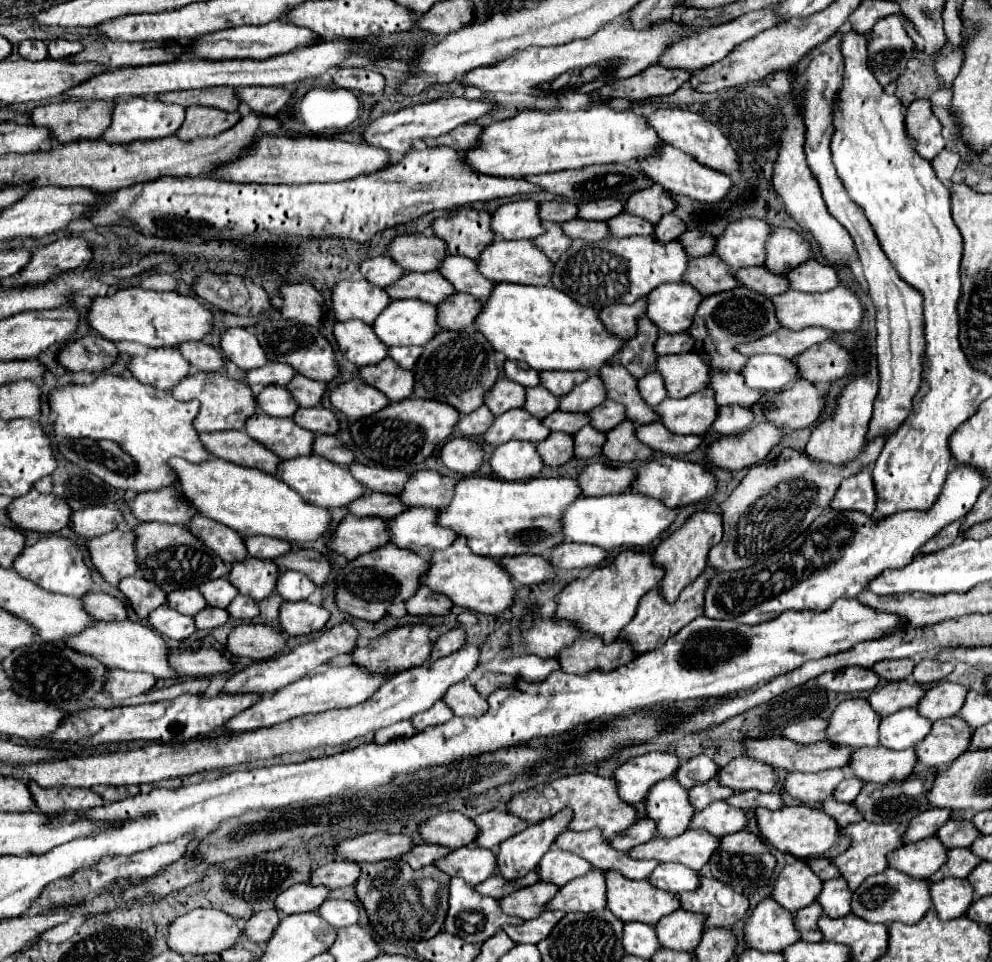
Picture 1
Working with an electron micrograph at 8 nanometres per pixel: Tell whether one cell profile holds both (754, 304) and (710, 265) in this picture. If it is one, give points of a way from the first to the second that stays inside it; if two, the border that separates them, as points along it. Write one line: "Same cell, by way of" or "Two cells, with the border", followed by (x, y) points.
Two cells, with the border (704, 297), (709, 297), (710, 295), (721, 293), (722, 291), (731, 291), (732, 289), (739, 287), (740, 285)

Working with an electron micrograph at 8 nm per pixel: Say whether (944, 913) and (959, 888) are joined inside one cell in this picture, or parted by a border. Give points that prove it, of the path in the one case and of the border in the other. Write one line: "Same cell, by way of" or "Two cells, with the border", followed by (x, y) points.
Same cell, by way of (960, 903)

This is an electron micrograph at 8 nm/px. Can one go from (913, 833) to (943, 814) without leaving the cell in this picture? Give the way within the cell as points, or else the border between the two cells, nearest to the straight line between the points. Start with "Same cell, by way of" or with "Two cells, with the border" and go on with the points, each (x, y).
Same cell, by way of (915, 833)

